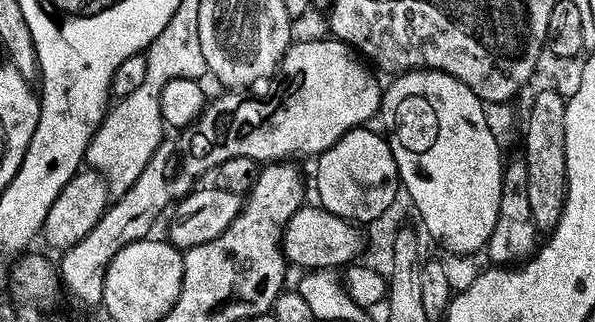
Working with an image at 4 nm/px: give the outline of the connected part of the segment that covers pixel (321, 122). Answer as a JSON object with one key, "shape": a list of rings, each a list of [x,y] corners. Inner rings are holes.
{"shape":[[[338,40],[330,41],[296,41],[287,50],[282,66],[287,70],[287,74],[291,74],[293,80],[291,98],[287,98],[287,106],[283,106],[283,110],[279,110],[279,114],[271,118],[271,126],[266,126],[263,134],[257,135],[255,142],[250,142],[243,149],[243,157],[254,158],[260,164],[285,162],[299,158],[312,157],[311,159],[314,159],[329,148],[333,148],[333,144],[337,144],[349,132],[366,127],[370,123],[367,121],[375,113],[380,113],[385,93],[384,87],[382,85],[379,87],[378,80],[366,70],[368,67],[356,57],[352,47]]]}

